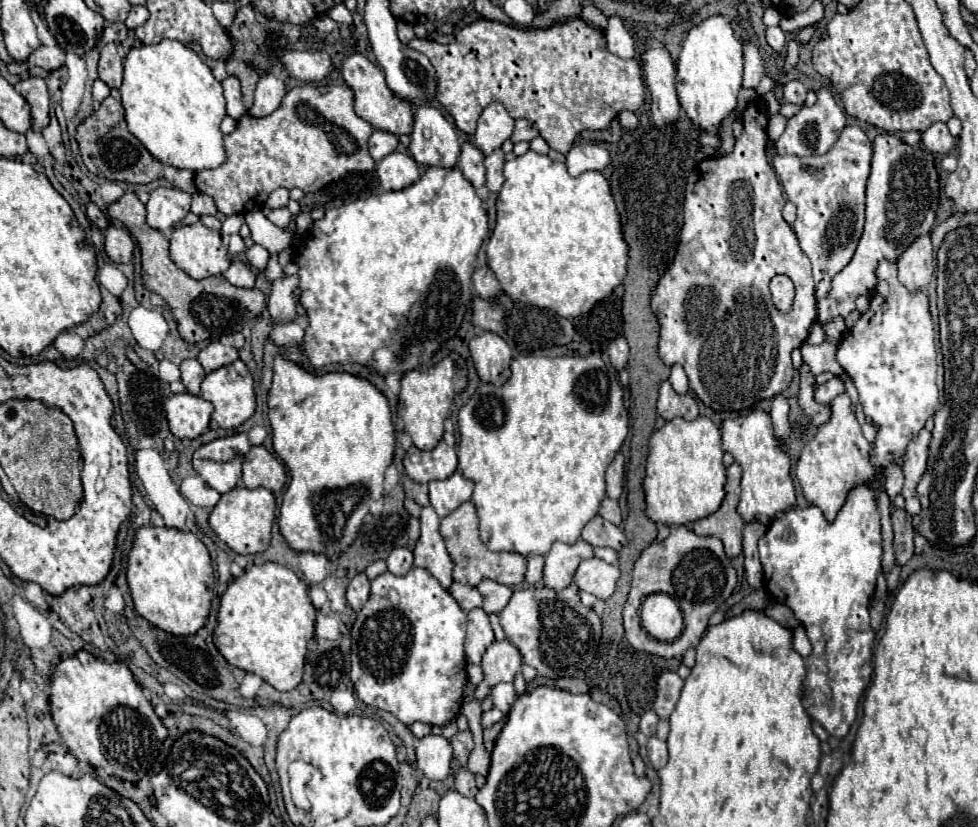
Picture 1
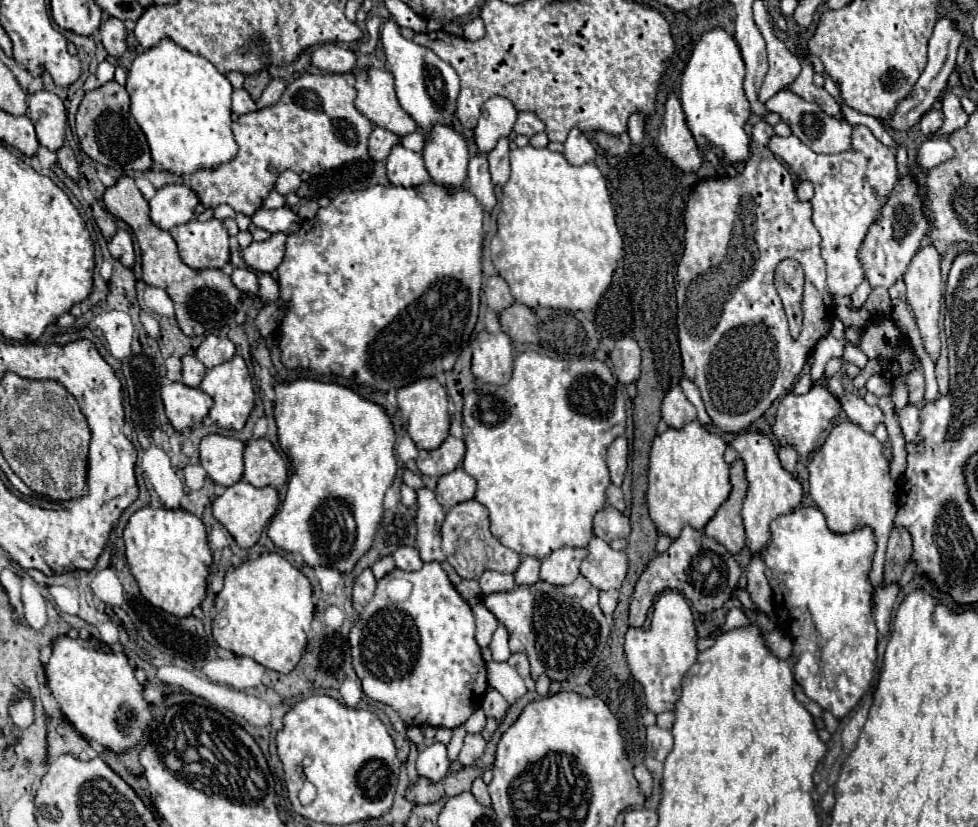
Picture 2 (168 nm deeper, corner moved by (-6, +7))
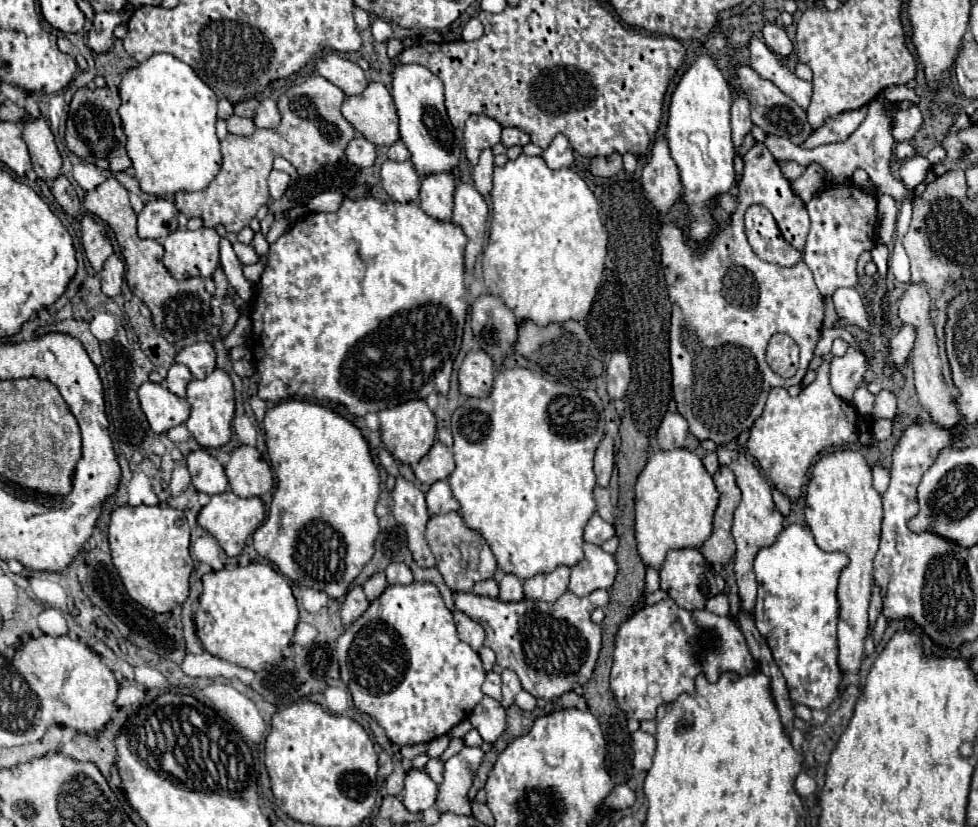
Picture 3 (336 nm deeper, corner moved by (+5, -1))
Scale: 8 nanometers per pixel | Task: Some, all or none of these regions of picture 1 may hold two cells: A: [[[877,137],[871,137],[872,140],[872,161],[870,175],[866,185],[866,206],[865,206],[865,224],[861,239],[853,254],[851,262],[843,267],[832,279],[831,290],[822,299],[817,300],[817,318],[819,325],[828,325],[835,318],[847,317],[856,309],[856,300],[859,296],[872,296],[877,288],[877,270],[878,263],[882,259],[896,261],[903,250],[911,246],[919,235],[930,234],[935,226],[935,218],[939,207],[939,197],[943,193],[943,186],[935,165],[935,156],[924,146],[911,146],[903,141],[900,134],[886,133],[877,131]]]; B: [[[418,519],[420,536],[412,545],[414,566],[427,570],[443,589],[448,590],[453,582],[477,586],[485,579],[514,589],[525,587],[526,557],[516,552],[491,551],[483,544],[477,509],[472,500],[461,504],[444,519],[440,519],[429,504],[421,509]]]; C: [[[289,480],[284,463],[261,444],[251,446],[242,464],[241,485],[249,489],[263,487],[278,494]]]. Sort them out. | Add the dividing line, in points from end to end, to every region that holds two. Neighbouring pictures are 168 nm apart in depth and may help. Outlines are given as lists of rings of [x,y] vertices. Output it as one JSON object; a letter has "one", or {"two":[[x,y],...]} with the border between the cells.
{"A":"one","B":{"two":[[440,519],[439,531],[453,564],[451,575],[454,581]]},"C":"one"}

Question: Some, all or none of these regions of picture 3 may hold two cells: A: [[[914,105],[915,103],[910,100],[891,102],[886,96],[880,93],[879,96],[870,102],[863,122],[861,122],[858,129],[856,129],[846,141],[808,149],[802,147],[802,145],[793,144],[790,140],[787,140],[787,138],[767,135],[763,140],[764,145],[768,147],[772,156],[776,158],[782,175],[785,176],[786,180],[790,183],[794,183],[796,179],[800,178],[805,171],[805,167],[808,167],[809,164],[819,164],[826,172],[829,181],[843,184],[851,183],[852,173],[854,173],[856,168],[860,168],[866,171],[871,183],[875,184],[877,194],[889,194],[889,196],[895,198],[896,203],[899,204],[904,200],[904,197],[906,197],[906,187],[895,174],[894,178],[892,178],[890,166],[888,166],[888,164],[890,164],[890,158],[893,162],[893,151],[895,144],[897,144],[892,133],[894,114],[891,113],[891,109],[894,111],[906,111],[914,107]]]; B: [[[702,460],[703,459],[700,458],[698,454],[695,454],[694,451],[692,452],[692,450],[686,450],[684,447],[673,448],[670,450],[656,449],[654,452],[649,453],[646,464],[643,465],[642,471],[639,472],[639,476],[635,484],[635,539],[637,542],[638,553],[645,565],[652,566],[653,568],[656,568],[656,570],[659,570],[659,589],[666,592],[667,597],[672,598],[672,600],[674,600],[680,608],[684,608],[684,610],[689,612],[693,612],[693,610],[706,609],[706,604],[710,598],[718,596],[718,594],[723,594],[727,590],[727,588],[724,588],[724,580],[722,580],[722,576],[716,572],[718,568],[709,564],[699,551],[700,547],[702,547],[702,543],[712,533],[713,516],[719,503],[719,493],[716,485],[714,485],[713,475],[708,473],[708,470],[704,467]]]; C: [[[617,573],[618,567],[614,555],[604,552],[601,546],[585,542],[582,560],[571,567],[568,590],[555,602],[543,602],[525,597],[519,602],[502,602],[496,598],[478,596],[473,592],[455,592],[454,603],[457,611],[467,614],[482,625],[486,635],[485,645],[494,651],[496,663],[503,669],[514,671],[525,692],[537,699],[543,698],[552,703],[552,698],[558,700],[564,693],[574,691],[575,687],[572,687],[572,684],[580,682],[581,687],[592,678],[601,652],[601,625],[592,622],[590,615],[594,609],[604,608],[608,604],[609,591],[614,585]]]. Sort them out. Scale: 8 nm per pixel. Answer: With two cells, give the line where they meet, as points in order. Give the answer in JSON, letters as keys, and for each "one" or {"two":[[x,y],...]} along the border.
{"A":{"two":[[778,161],[780,159],[791,159],[804,167]]},"B":{"two":[[698,549],[695,547],[672,548],[665,555],[659,571]]},"C":{"two":[[568,589],[577,595],[585,595],[595,589],[606,589],[608,591]]}}

